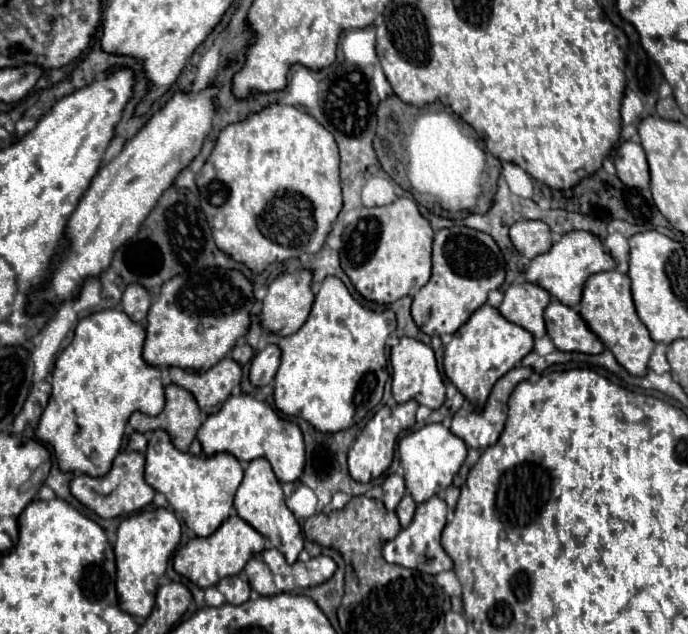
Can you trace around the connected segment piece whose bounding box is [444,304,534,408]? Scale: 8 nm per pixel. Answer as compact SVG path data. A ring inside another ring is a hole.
M484 304L458 332L454 332L452 342L446 346L444 374L470 404L484 408L496 380L500 380L508 370L518 366L520 360L528 352L532 352L532 346L534 338L530 336L530 332L508 322L496 308Z

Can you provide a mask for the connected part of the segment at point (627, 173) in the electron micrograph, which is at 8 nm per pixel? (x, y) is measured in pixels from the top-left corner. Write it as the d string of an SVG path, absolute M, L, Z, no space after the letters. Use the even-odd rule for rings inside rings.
M624 142L614 154L614 166L618 170L618 178L628 188L648 188L650 186L650 172L644 150L640 144Z

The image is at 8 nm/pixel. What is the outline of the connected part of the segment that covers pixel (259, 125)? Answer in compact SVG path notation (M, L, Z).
M274 104L242 124L226 126L196 178L200 204L216 246L232 260L246 264L254 274L262 274L272 262L316 254L324 246L324 240L342 208L338 162L340 156L334 136L296 106Z

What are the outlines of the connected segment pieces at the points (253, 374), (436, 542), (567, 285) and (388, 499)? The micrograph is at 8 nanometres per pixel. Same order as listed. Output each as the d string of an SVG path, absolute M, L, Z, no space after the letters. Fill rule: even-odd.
M268 344L262 352L258 352L252 360L252 366L250 366L250 382L254 386L266 386L274 380L274 372L278 370L278 364L280 364L280 352L278 352L278 346L276 344Z
M432 496L430 500L422 502L416 508L412 524L406 530L400 530L400 534L394 540L384 544L382 554L384 554L386 562L400 564L404 568L418 570L418 572L424 572L424 574L430 574L430 576L436 576L444 570L452 570L454 564L440 544L440 534L442 534L444 526L446 526L446 502L438 496Z
M574 230L568 232L560 238L558 244L554 244L546 254L536 256L530 266L524 270L524 278L532 284L538 284L540 288L544 288L546 292L554 294L556 300L560 300L562 304L570 306L570 308L578 308L580 304L580 294L582 294L582 286L586 282L586 278L590 274L596 272L604 272L604 270L612 270L614 268L614 260L610 254L604 252L602 242L590 234L590 232L582 232L582 230Z
M390 474L384 484L382 484L382 490L384 490L384 506L388 510L394 510L398 506L398 502L402 500L404 492L406 492L406 486L404 486L404 478L398 476L398 474Z

